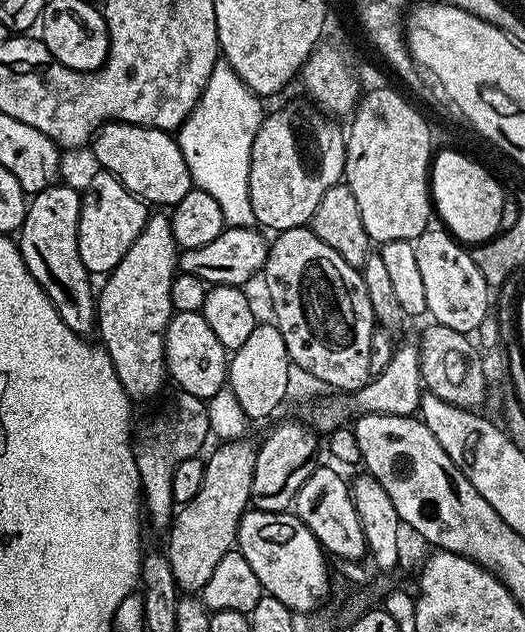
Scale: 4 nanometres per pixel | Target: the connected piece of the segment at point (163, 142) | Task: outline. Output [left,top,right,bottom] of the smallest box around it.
[90,122,194,207]

